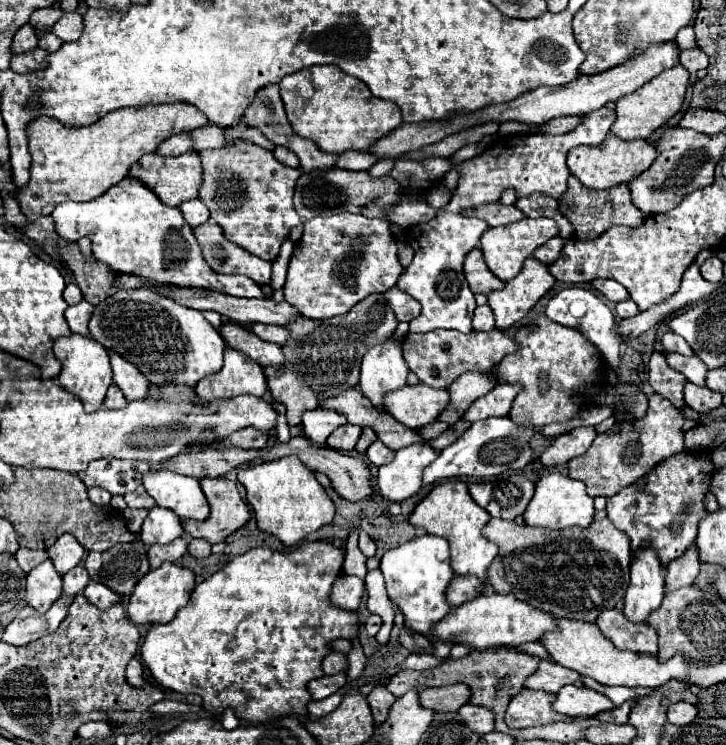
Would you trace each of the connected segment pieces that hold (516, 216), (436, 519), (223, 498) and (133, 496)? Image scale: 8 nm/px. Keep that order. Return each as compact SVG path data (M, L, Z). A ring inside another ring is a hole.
M501 202L485 204L483 208L475 208L475 212L471 212L471 214L483 216L483 220L487 220L489 226L505 226L505 224L525 218L525 214L517 206L505 206Z
M447 480L431 488L431 492L413 508L409 516L409 524L415 528L423 528L427 534L441 536L449 542L451 546L451 562L455 574L475 574L483 582L487 582L485 572L487 566L493 562L497 556L497 546L493 546L483 534L481 528L491 520L483 508L471 500L467 482L463 480Z
M203 478L201 488L211 504L209 520L183 520L185 532L193 538L203 538L209 544L223 542L235 530L249 522L249 506L239 496L237 484L227 478Z
M139 486L135 492L129 492L127 496L125 496L125 502L127 502L127 506L131 506L131 508L153 508L155 506L155 502L151 500L151 496L147 496L147 492L145 492L145 488L143 486Z

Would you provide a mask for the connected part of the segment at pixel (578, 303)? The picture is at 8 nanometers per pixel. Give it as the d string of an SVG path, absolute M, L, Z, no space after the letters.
M577 286L567 288L567 290L563 290L551 298L545 314L549 320L553 320L561 326L579 330L585 336L587 342L597 346L597 350L603 354L607 364L611 368L615 368L615 372L619 372L619 346L621 346L621 340L615 334L615 316L595 292L585 290L585 288L577 288Z

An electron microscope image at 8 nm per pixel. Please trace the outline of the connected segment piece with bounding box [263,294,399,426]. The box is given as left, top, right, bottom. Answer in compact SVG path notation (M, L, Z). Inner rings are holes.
M383 294L367 296L347 312L339 324L335 320L311 320L295 318L287 324L289 340L283 344L285 362L281 368L265 368L265 380L275 402L285 404L287 424L299 426L301 416L307 410L321 408L321 402L343 394L359 384L359 364L367 348L389 340L397 328L397 318L389 310Z

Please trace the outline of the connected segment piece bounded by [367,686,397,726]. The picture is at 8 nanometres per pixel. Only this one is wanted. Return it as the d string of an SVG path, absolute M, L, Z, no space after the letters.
M375 686L375 688L371 690L371 694L367 696L367 702L369 702L369 706L371 706L371 712L373 712L373 718L375 718L375 724L377 724L377 726L383 724L383 720L387 720L389 708L393 706L395 700L397 700L397 698L395 698L391 692L387 692L385 686Z

